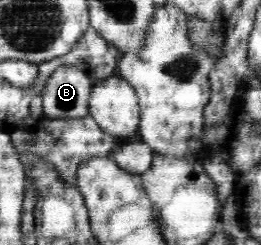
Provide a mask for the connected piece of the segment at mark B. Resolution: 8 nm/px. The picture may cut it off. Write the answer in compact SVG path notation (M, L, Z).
M60 64L42 89L43 116L48 120L83 119L89 116L87 99L93 82L80 66Z

